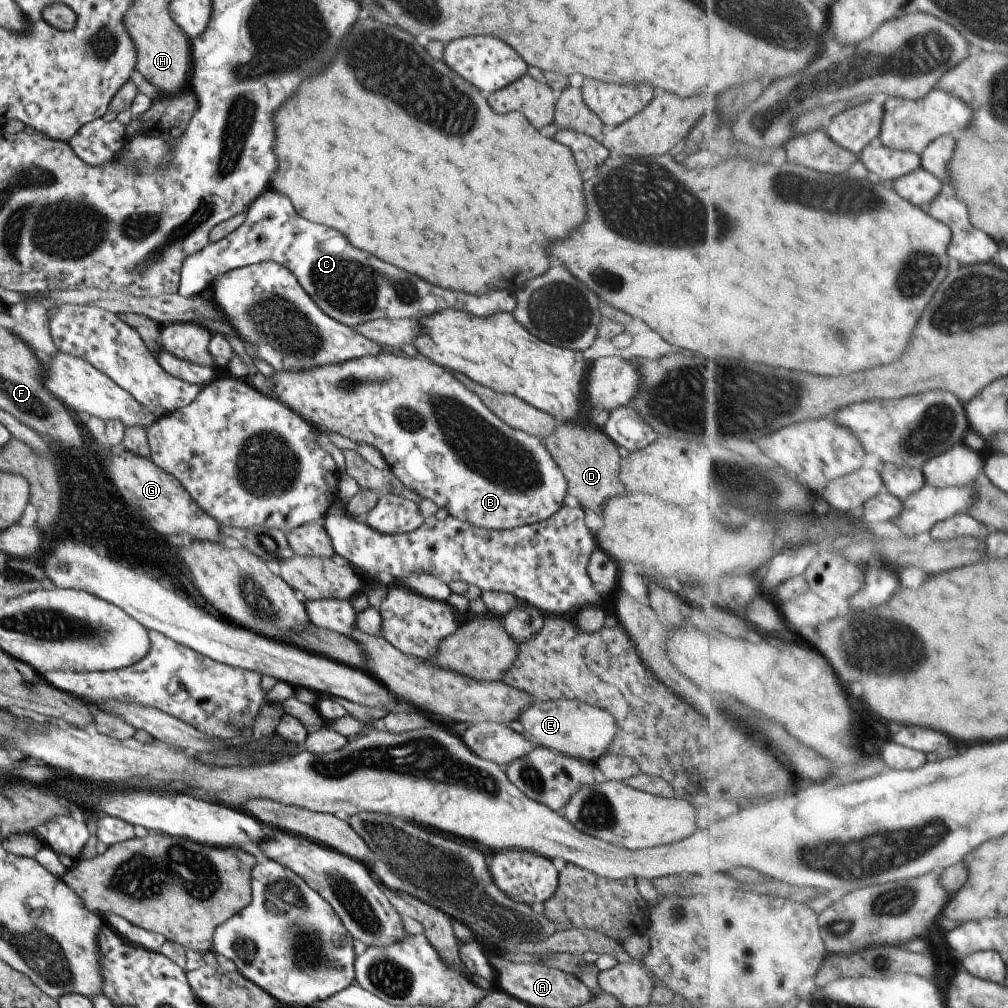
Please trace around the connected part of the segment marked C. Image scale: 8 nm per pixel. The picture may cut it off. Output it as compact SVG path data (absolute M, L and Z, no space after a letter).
M269 188L253 199L245 210L245 216L245 220L225 238L210 241L185 258L179 270L177 293L185 298L199 295L210 288L215 278L229 270L273 261L285 266L295 276L299 286L329 318L348 327L379 318L417 320L445 309L465 310L481 318L515 310L516 297L505 290L465 296L439 286L433 288L431 284L405 272L401 288L401 270L377 260L371 254L355 250L338 230L301 218L293 210L289 198Z

